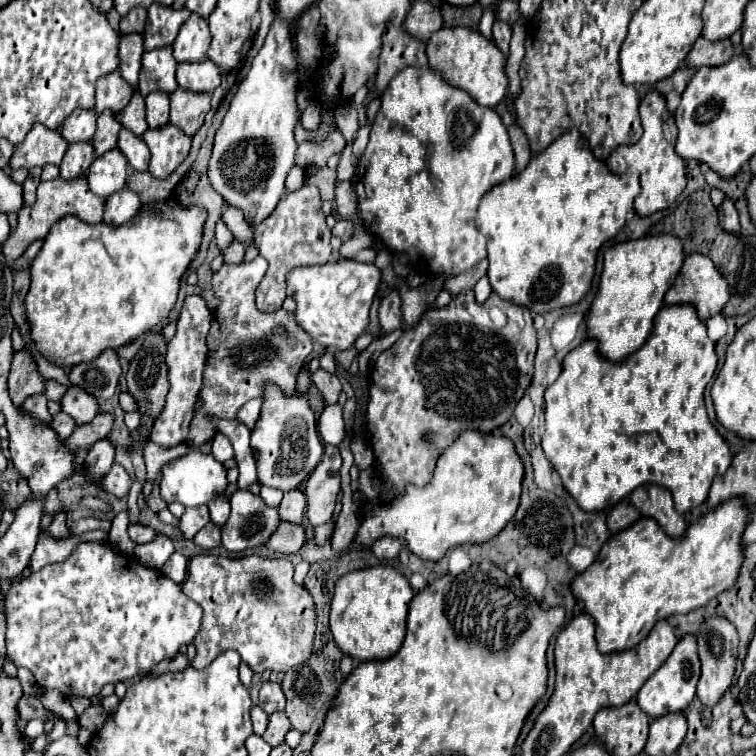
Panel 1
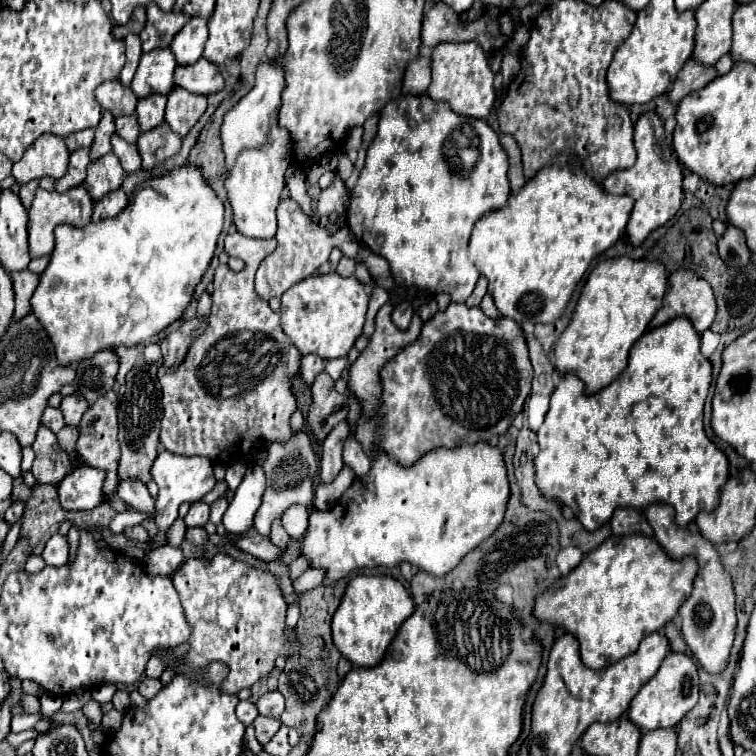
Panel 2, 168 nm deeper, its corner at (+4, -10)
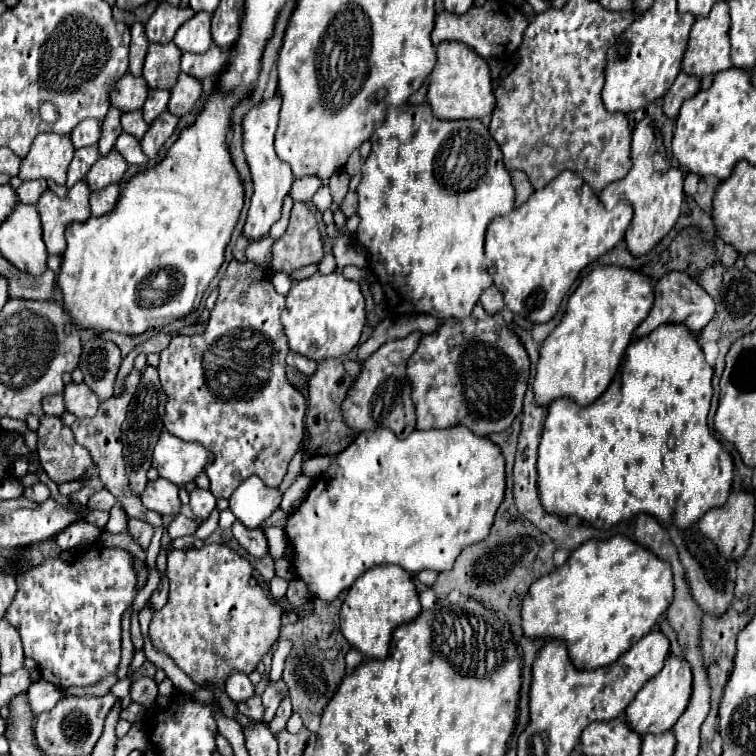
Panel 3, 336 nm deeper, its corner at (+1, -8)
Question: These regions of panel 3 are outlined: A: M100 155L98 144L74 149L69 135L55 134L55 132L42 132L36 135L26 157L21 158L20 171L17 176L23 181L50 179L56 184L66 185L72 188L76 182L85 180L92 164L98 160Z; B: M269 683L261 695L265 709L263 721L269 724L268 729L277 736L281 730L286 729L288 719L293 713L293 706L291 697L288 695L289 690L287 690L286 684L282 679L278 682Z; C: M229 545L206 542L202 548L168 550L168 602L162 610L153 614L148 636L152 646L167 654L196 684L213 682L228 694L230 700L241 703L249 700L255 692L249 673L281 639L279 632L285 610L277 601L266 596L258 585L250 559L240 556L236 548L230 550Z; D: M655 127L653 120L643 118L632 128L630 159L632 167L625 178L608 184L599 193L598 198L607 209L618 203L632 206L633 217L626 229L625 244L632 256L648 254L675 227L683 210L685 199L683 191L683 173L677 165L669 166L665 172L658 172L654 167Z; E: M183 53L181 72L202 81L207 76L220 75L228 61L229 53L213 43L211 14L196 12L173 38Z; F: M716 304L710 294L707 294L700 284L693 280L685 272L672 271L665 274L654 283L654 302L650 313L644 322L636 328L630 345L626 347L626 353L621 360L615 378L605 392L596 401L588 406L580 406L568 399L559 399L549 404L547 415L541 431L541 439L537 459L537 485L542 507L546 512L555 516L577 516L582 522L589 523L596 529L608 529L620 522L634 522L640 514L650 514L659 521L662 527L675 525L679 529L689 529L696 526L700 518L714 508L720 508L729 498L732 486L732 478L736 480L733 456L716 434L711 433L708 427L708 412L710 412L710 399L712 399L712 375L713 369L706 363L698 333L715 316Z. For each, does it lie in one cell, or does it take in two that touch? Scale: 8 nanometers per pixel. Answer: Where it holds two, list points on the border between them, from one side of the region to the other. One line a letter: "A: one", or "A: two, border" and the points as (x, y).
A: two, border (75, 149), (66, 170), (66, 184)
B: two, border (287, 695), (279, 702), (269, 723)
C: two, border (248, 673), (234, 669), (227, 676), (222, 688)
D: one
E: two, border (213, 43), (205, 51), (183, 53)
F: two, border (696, 334), (682, 323), (662, 323), (645, 335), (634, 338)

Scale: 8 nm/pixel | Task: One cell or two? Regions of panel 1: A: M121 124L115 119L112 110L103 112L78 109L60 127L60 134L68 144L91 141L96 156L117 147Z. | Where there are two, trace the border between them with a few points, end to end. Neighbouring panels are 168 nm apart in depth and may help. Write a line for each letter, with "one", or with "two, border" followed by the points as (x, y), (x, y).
A: two, border (98, 113), (95, 121), (95, 130), (90, 140)

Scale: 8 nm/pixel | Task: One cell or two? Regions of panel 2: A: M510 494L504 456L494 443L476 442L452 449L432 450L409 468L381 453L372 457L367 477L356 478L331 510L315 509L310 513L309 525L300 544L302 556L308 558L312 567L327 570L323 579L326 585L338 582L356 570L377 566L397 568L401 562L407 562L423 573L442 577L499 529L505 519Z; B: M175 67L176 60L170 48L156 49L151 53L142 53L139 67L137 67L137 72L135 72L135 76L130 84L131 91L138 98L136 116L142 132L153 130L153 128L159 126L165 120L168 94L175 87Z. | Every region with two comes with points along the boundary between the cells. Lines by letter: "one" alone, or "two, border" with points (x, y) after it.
A: one
B: two, border (167, 96), (161, 93), (151, 93), (138, 99)

